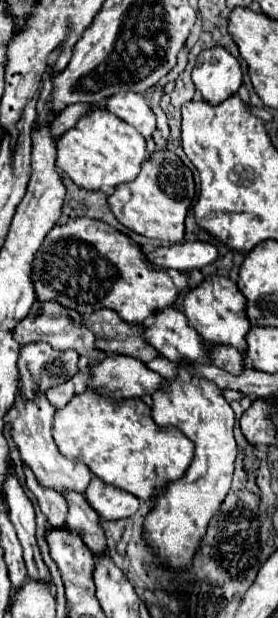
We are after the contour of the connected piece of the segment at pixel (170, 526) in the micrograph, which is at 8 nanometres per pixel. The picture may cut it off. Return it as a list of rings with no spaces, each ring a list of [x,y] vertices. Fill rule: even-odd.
[[[182,359],[176,377],[166,379],[166,387],[152,395],[152,419],[156,425],[176,425],[196,445],[194,459],[184,477],[168,483],[168,489],[158,495],[154,509],[144,521],[144,537],[154,553],[168,559],[176,569],[188,567],[206,533],[208,521],[218,511],[230,489],[236,459],[236,441],[232,435],[234,411],[224,399],[222,389],[218,389],[216,383],[198,377],[192,371],[190,361]]]

